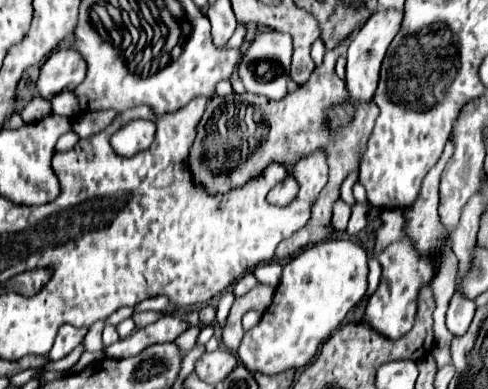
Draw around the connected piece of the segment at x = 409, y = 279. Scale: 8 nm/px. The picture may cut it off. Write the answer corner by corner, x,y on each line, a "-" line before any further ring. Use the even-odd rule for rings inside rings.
408,237
388,245
382,253
378,253
378,261
382,265
382,281
380,281
380,287
370,295
366,313
362,319
378,333
390,339
398,339
410,331
414,323
414,313
416,313
418,289
422,283
430,283
434,267
426,257
420,257
420,253
414,249

